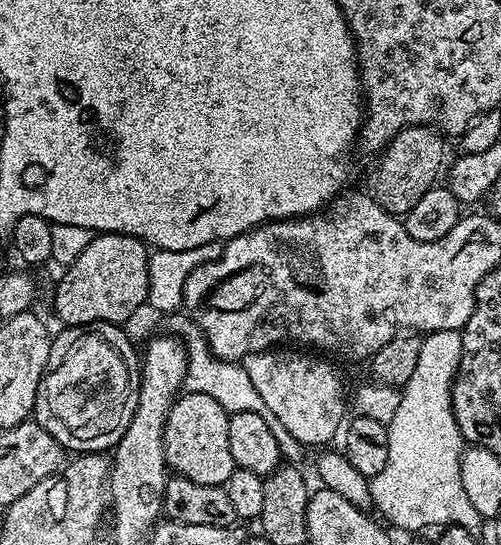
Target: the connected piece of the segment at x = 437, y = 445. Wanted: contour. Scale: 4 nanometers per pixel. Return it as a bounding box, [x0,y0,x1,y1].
[371,331,482,529]

